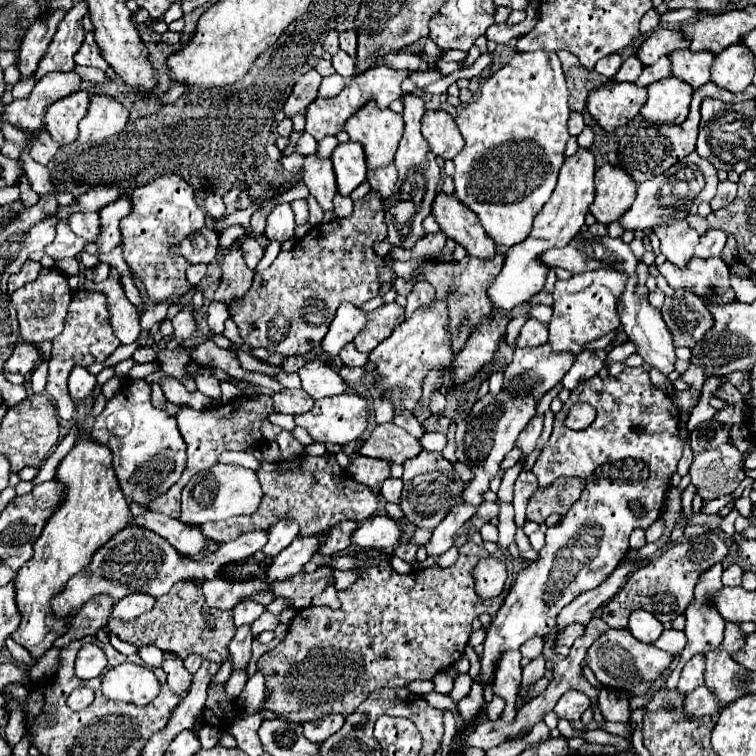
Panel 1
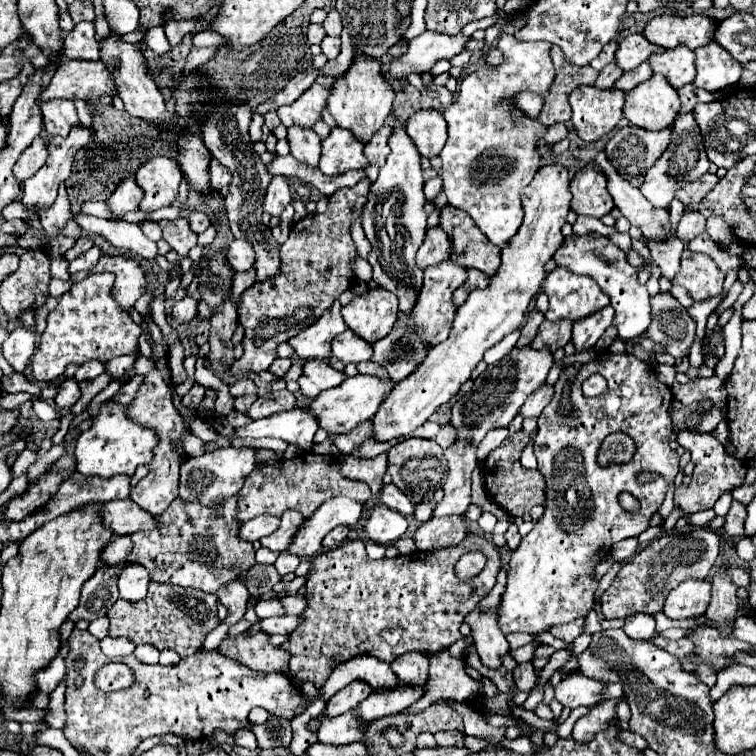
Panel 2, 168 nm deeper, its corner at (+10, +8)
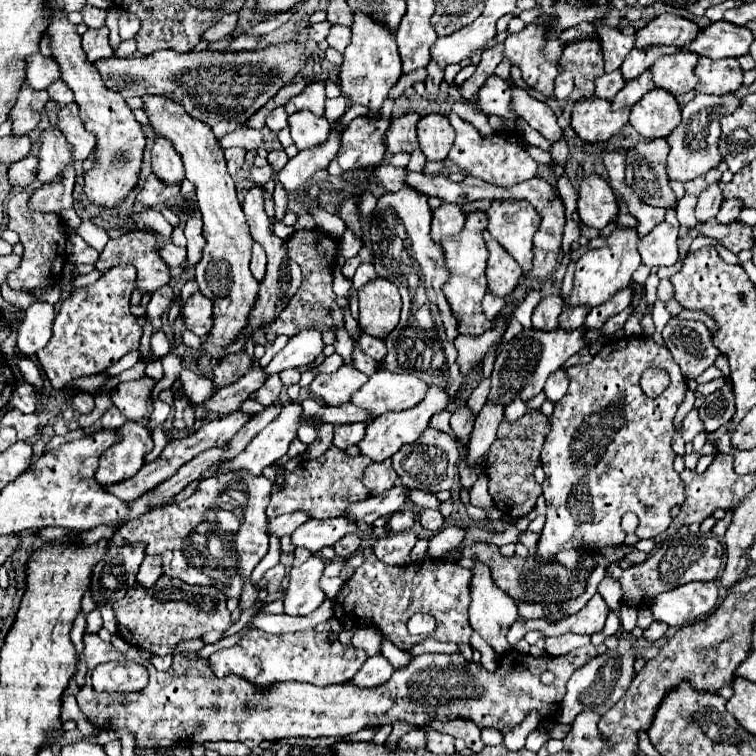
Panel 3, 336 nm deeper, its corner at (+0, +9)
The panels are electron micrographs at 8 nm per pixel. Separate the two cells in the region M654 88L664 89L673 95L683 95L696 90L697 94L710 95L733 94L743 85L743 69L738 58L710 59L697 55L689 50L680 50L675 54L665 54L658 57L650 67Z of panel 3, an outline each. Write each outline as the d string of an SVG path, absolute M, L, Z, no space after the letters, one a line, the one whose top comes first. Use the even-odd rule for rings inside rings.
M689 50L658 57L650 67L654 88L664 89L673 95L696 90L699 76L695 74L699 56Z
M699 56L695 74L699 76L697 94L733 94L743 85L744 72L738 58L710 59Z

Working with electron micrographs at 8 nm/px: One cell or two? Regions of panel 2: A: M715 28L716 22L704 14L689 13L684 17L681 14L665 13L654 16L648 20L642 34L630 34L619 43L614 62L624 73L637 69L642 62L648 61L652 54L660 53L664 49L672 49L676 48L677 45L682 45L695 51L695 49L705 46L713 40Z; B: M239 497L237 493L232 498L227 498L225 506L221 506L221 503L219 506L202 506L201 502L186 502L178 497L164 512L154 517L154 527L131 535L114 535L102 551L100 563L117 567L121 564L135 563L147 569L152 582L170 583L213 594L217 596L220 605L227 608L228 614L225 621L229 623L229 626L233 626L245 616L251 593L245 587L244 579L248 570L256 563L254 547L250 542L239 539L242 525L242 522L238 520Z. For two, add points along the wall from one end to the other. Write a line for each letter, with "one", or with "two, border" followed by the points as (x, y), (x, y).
A: two, border (643, 34), (645, 38), (663, 49)
B: two, border (130, 535), (130, 546), (125, 555), (125, 563)

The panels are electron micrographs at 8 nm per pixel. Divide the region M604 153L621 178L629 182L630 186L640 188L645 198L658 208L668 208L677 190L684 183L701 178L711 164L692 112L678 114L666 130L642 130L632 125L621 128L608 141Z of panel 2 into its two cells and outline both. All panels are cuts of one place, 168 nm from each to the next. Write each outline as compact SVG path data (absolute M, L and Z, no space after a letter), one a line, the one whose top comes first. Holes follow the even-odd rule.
M692 112L678 114L670 128L669 146L653 167L645 173L644 185L640 189L645 198L658 208L668 208L671 200L675 199L677 190L680 190L684 183L701 178L708 172L711 164L707 157L701 130Z
M629 125L613 134L604 153L623 180L641 189L645 173L669 146L670 131L670 127L649 131Z

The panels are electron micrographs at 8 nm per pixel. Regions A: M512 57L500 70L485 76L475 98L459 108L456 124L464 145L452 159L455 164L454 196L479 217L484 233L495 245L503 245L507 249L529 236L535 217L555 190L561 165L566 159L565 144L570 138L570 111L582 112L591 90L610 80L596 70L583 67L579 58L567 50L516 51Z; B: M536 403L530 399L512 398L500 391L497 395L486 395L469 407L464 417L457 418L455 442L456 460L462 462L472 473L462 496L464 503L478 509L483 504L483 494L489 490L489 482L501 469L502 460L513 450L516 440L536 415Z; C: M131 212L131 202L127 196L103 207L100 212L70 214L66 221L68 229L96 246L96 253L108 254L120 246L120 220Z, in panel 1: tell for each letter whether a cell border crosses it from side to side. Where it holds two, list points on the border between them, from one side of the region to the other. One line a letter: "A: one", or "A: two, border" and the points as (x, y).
A: two, border (556, 52), (565, 78), (568, 94), (567, 105), (570, 110)
B: one
C: two, border (98, 212), (99, 229), (93, 243)

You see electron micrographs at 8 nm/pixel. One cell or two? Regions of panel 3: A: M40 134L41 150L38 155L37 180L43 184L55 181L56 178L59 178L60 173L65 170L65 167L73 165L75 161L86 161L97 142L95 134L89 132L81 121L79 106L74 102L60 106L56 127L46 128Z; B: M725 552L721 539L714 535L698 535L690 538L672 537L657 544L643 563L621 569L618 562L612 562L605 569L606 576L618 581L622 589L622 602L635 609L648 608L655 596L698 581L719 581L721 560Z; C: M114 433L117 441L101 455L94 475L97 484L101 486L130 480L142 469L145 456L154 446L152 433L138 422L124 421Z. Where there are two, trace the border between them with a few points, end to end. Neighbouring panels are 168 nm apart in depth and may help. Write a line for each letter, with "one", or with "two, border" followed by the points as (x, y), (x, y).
A: two, border (55, 128), (71, 146), (71, 153), (75, 160)
B: one
C: one

